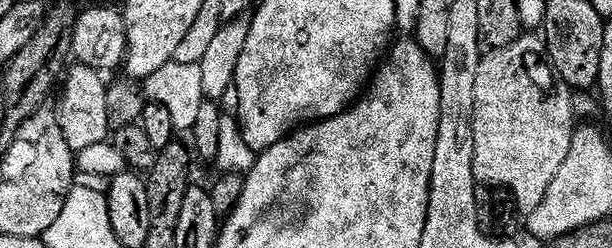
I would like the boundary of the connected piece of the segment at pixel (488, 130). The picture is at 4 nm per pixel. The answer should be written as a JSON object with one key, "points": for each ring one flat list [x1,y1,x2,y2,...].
{"points":[[537,31,522,32,518,41,510,40,501,49,486,52,475,75,473,104,473,176,489,185,506,185,513,192,512,200,525,215,531,214,547,195,547,189,559,174,563,161,571,151,573,123,573,93,568,81,559,75,549,51,546,38]]}

